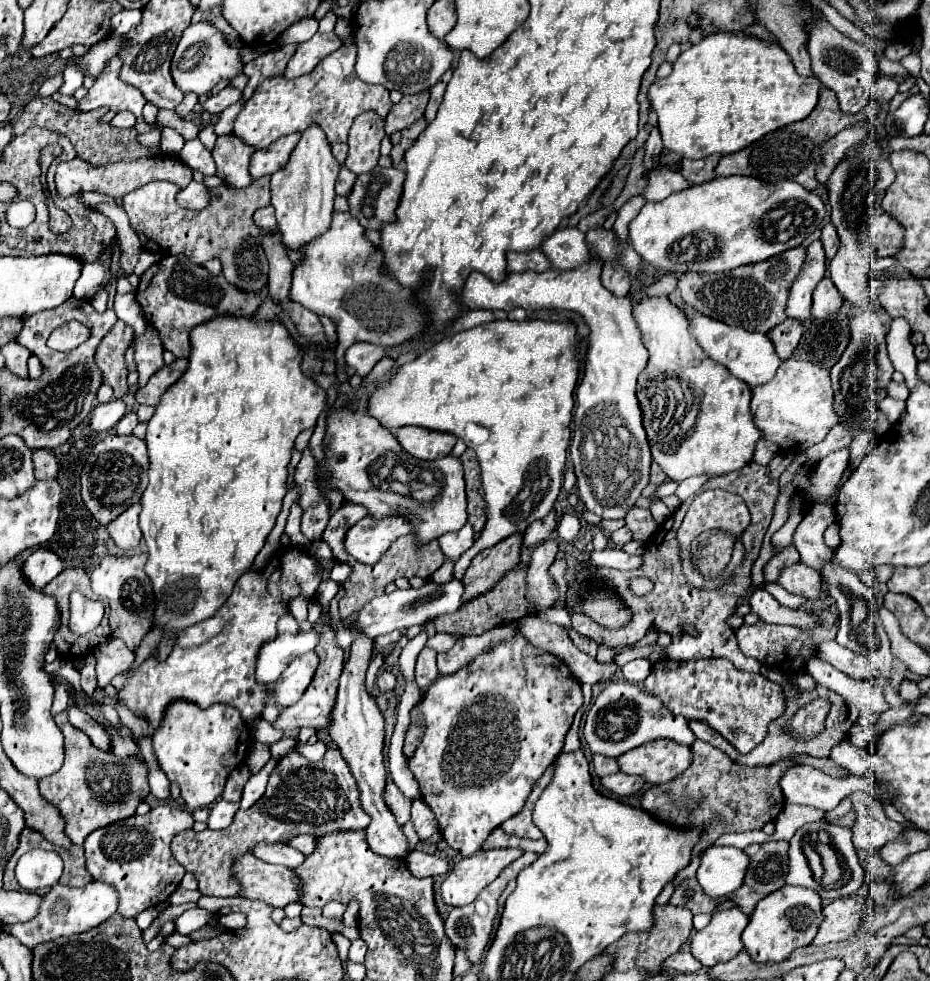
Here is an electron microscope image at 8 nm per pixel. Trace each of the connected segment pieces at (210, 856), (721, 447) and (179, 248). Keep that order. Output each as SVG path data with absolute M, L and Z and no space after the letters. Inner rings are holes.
M293 748L283 756L273 772L265 794L249 810L239 810L225 830L185 830L173 840L173 856L187 872L195 874L199 890L205 896L235 896L239 884L231 876L235 856L249 852L257 842L285 842L299 834L329 834L333 830L363 830L369 826L369 814L361 810L359 790L347 762L337 748L329 748L319 762L309 762Z
M647 296L637 306L633 306L633 314L641 328L643 344L649 350L647 368L639 374L637 380L637 400L641 402L641 414L653 460L675 482L699 474L723 476L741 470L745 464L751 462L755 442L763 438L763 434L753 426L753 416L749 412L749 400L751 400L749 386L737 380L725 366L707 358L707 354L701 350L699 342L691 334L691 326L685 312L681 312L681 308L677 308L669 300L669 296ZM657 374L675 374L677 378L685 380L693 388L693 394L699 398L699 416L697 408L693 408L693 414L685 414L679 420L673 414L675 408L657 410L661 414L667 414L669 428L679 432L675 436L685 438L681 446L677 446L677 450L665 450L665 446L661 446L661 434L657 434L657 414L653 414L645 390L647 382L653 380Z
M269 176L259 178L255 182L251 182L247 188L243 190L233 190L229 186L219 186L209 190L209 204L203 210L187 210L183 206L177 204L177 192L179 186L173 186L171 182L149 182L129 194L125 194L123 208L129 214L131 220L131 228L137 232L139 240L141 240L141 248L147 252L169 252L169 254L185 254L191 262L195 264L205 264L211 258L221 258L223 264L223 274L229 282L233 282L237 288L241 290L261 290L267 284L267 272L269 272L269 264L267 258L263 254L263 246L261 246L261 230L253 224L253 212L261 206L269 204ZM243 252L251 252L251 260L245 258L243 264Z

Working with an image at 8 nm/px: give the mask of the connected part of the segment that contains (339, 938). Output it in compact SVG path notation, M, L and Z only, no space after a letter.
M339 933L332 934L332 940L337 946L339 957L342 962L347 962L349 960L348 951L351 945L351 941Z

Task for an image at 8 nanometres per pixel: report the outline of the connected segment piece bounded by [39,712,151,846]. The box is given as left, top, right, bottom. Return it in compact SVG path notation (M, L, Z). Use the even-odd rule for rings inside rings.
M67 712L57 714L55 724L65 736L65 762L57 774L39 782L39 792L61 812L65 820L65 834L71 838L71 842L83 846L83 840L93 830L131 818L135 814L137 806L151 792L147 782L149 768L143 756L129 756L125 758L123 766L123 762L115 754L97 750L81 730L69 724Z

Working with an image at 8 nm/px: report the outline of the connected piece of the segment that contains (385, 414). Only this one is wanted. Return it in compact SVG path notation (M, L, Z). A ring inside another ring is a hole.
M495 320L477 328L443 338L429 350L421 352L413 362L403 364L385 384L377 386L369 396L367 412L387 430L403 426L421 426L435 432L449 432L475 450L481 466L481 482L485 490L487 522L473 546L461 555L454 566L454 578L462 579L471 560L485 548L523 532L531 522L541 520L561 490L565 456L571 440L573 390L577 384L577 332L569 322L543 320ZM471 428L487 430L487 436L473 436Z

